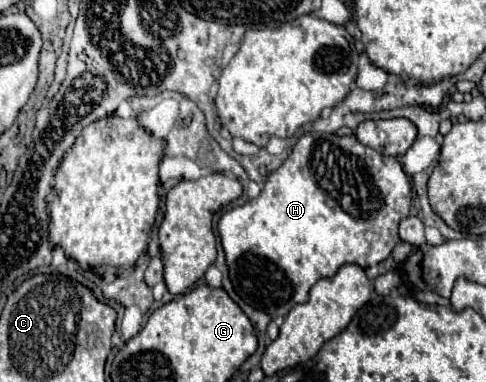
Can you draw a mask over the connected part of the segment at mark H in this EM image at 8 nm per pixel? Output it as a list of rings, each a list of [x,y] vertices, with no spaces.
[[[306,133],[306,135],[302,135],[296,141],[296,145],[292,147],[292,153],[288,155],[288,159],[276,171],[272,171],[268,175],[268,179],[264,181],[262,193],[256,199],[250,199],[246,205],[240,205],[240,207],[224,211],[222,217],[218,219],[218,233],[220,233],[220,241],[222,241],[222,247],[224,247],[224,253],[226,253],[228,273],[230,273],[230,281],[234,285],[234,291],[250,307],[268,313],[274,321],[282,321],[294,305],[308,301],[308,291],[312,289],[312,285],[318,279],[336,275],[336,271],[344,263],[356,263],[362,269],[366,269],[370,265],[376,265],[376,263],[384,261],[390,255],[390,251],[394,249],[394,245],[400,241],[400,237],[398,237],[398,223],[410,213],[410,205],[412,205],[410,179],[404,173],[404,169],[402,169],[402,165],[398,163],[396,157],[382,155],[376,149],[370,149],[370,147],[362,145],[354,135],[340,137],[336,133]]]

